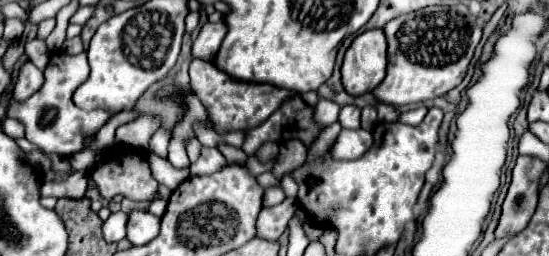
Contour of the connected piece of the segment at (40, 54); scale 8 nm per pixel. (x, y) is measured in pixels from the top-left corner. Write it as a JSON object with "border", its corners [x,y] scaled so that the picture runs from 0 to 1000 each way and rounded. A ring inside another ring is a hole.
{"border":[[[62,148],[62,156],[44,164],[44,180],[47,180],[47,211],[55,219],[55,242],[62,242],[73,273],[80,273],[84,250],[87,250],[87,234],[91,234],[91,195],[84,188],[80,156]]]}

